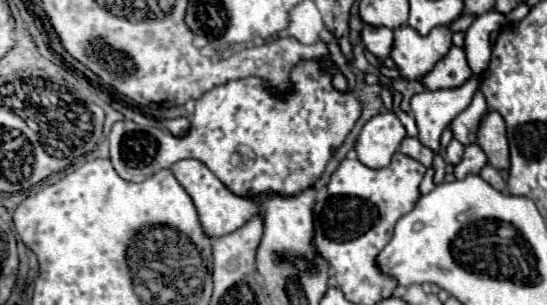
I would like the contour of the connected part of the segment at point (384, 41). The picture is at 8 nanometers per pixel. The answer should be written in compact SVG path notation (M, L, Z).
M365 25L361 31L363 45L377 57L387 57L393 45L393 31L385 27L371 27Z

